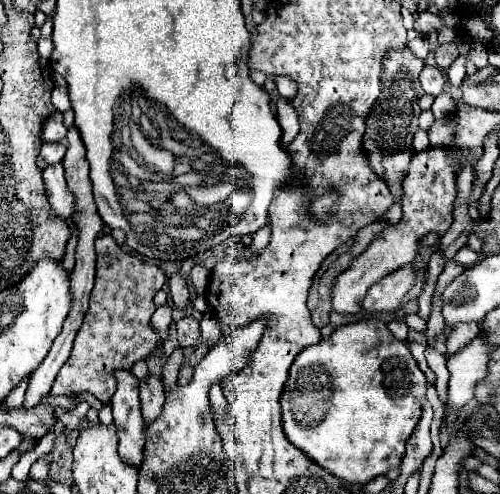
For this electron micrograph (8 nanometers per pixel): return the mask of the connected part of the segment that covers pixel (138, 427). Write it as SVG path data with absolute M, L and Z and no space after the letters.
M117 371L117 391L111 399L115 427L119 435L119 455L131 465L139 467L143 461L143 431L145 421L141 417L139 381L131 371Z

